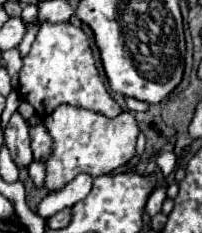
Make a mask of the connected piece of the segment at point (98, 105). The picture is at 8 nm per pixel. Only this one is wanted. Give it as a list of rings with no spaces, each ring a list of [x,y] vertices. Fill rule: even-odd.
[[[73,23],[41,25],[29,55],[23,59],[19,85],[23,99],[35,107],[35,113],[39,117],[47,117],[59,103],[71,103],[85,109],[93,109],[105,113],[107,117],[117,117],[119,113],[123,113],[123,109],[109,95],[105,81],[101,79],[95,67],[89,37],[83,33],[81,27],[75,27]]]

